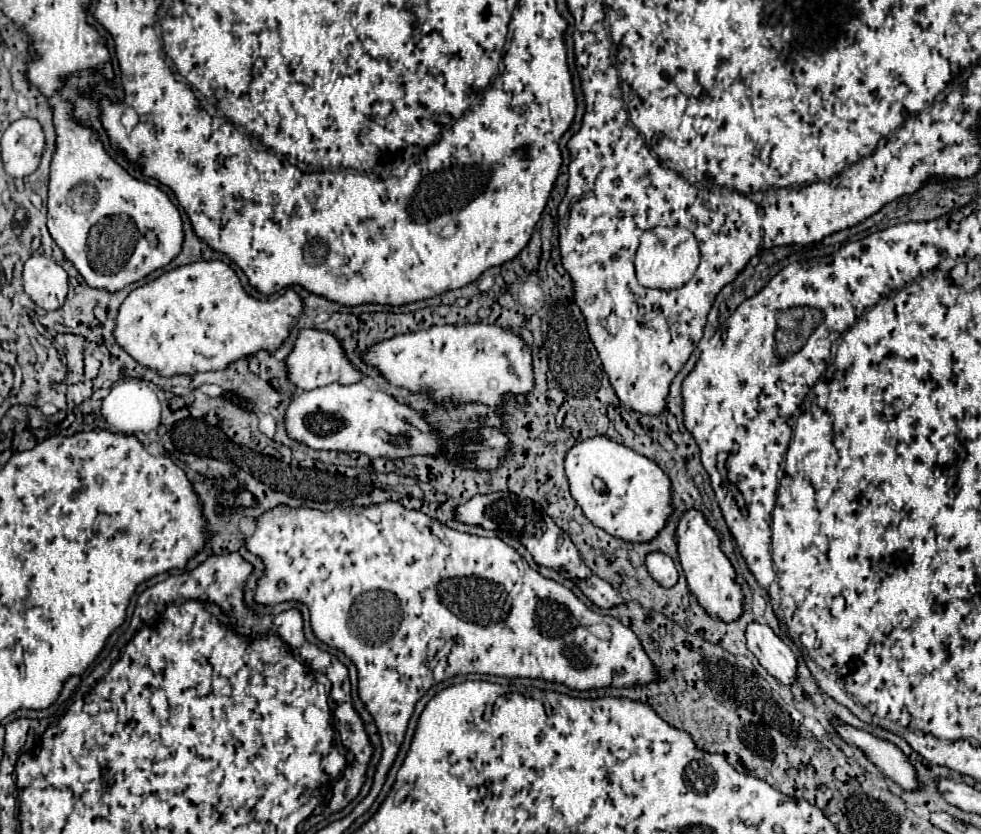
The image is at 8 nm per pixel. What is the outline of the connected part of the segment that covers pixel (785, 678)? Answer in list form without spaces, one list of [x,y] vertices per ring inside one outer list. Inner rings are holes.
[[[750,623],[746,629],[746,645],[760,665],[776,677],[780,685],[798,683],[798,663],[792,649],[778,637],[768,625]]]

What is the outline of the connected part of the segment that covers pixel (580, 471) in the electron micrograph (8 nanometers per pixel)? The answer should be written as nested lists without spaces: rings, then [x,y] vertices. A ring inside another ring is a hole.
[[[592,437],[576,443],[566,453],[566,475],[572,497],[582,513],[608,535],[628,543],[648,543],[674,513],[672,481],[648,457],[608,437]]]

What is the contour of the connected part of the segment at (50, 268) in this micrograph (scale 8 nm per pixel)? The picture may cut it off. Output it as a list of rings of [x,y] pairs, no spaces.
[[[34,255],[24,263],[24,291],[42,309],[56,311],[68,295],[68,275],[52,259]]]

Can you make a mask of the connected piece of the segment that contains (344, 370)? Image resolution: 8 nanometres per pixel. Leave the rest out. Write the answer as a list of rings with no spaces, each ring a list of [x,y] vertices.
[[[300,329],[300,333],[294,341],[294,349],[286,357],[286,373],[288,373],[290,383],[304,389],[304,391],[326,387],[330,383],[350,385],[350,383],[358,383],[362,379],[360,371],[354,369],[346,361],[342,347],[340,347],[340,341],[336,337],[332,337],[330,333],[318,331],[318,329]]]

